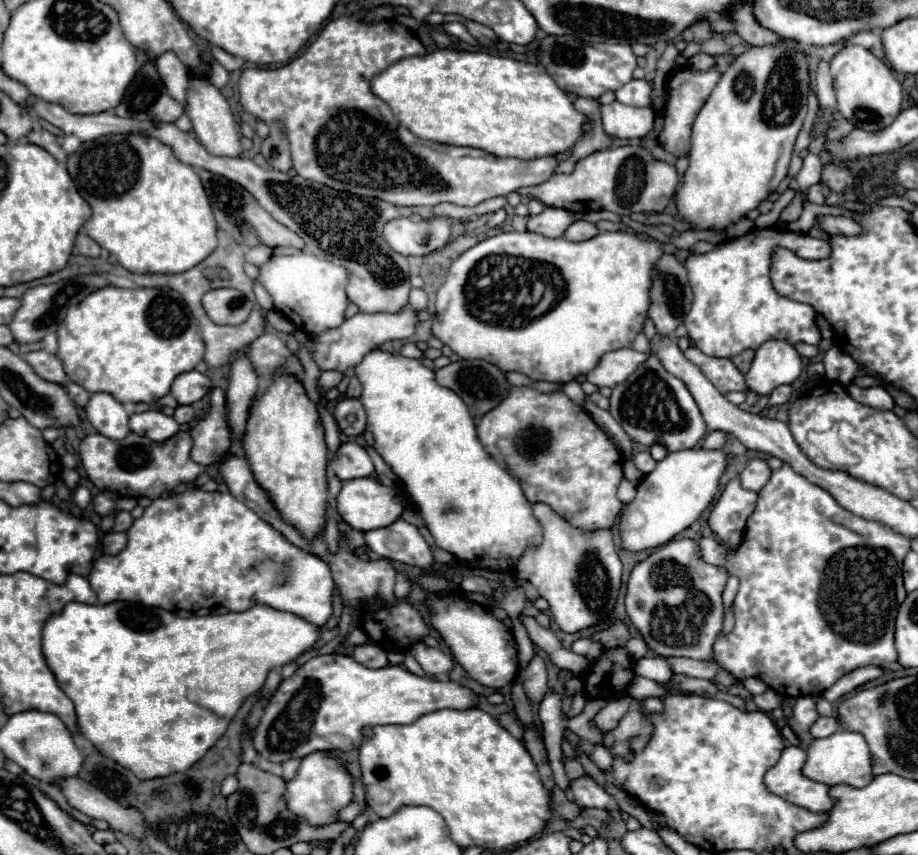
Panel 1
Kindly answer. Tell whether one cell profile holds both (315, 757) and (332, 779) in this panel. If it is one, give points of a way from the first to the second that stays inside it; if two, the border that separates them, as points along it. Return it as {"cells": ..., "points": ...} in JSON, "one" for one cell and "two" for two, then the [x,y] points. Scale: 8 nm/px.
{"cells":"one","points":[[323,769]]}

